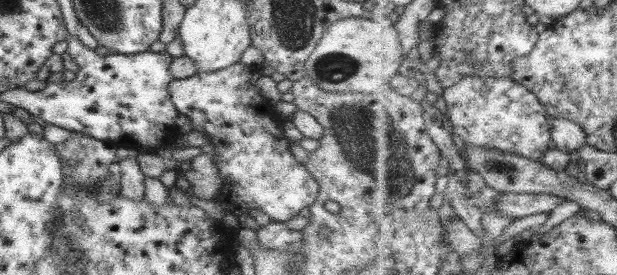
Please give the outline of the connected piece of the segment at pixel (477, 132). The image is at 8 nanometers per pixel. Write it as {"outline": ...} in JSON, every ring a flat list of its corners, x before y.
{"outline":[[467,76,459,83,443,88,446,114,450,125,465,143,489,147,506,153,519,153,539,161,552,140,550,114,540,98,512,78,477,78]]}

